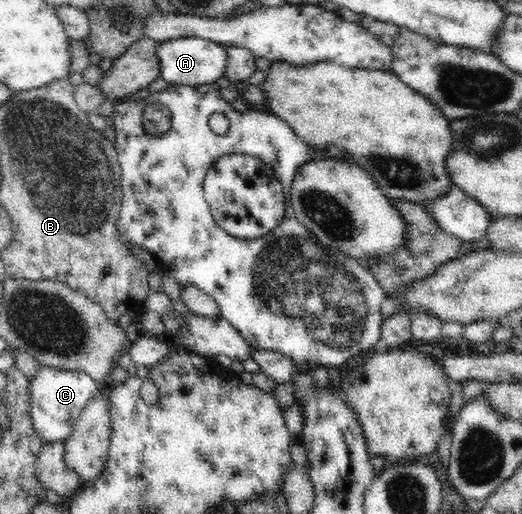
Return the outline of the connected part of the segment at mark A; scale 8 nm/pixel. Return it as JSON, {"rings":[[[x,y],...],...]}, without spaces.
{"rings":[[[181,37],[179,39],[159,42],[156,56],[160,60],[160,78],[168,85],[203,85],[213,84],[224,76],[228,63],[228,47],[204,38]]]}

